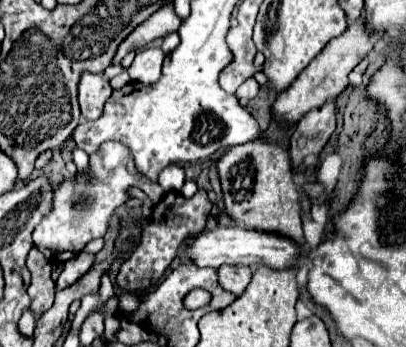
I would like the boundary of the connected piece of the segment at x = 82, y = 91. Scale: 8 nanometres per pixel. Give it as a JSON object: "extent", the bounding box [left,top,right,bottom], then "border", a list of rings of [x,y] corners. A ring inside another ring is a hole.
{"extent":[78,71,112,119],"border":[[[84,71],[78,83],[78,101],[80,101],[80,111],[86,119],[98,119],[104,103],[112,95],[108,79],[102,75],[94,75],[90,71]]]}

